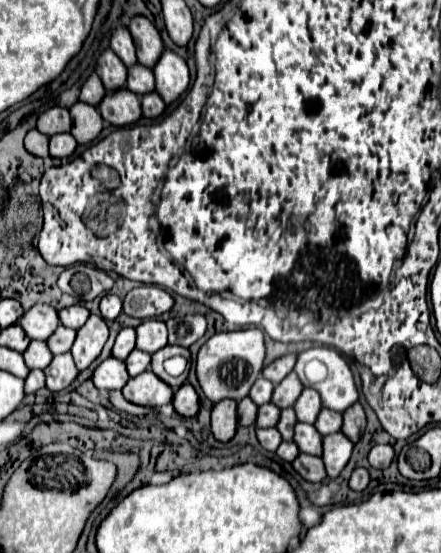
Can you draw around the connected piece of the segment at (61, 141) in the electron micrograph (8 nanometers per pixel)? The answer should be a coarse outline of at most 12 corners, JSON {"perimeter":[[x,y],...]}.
{"perimeter":[[70,133],[50,137],[50,155],[64,159],[76,149]]}

